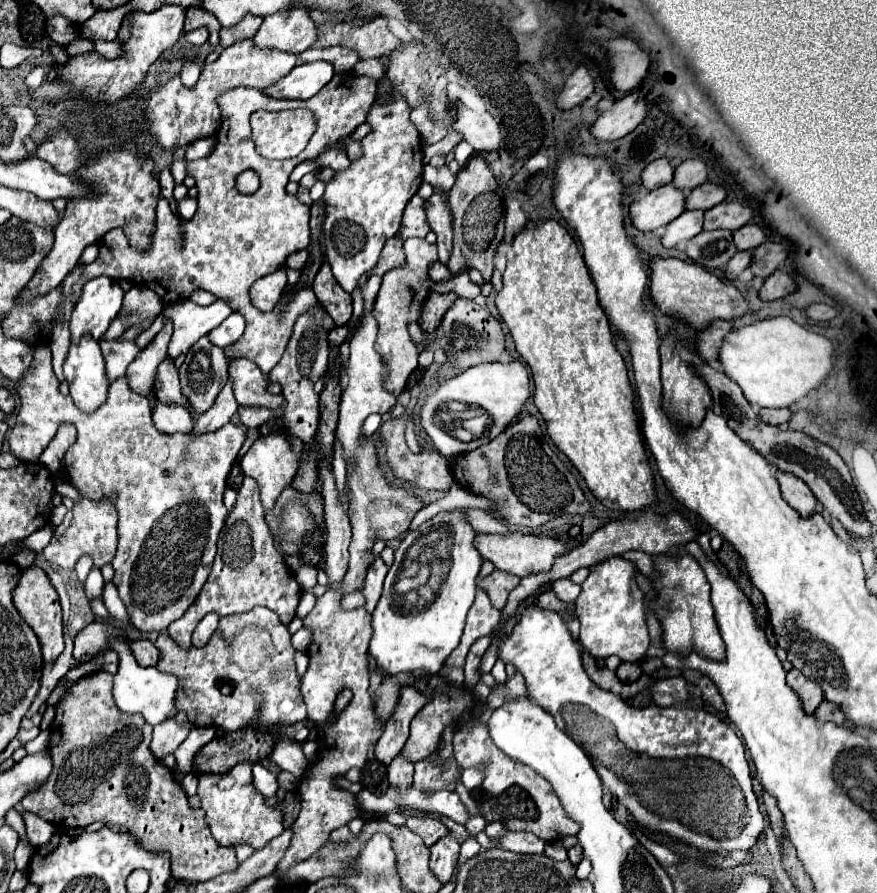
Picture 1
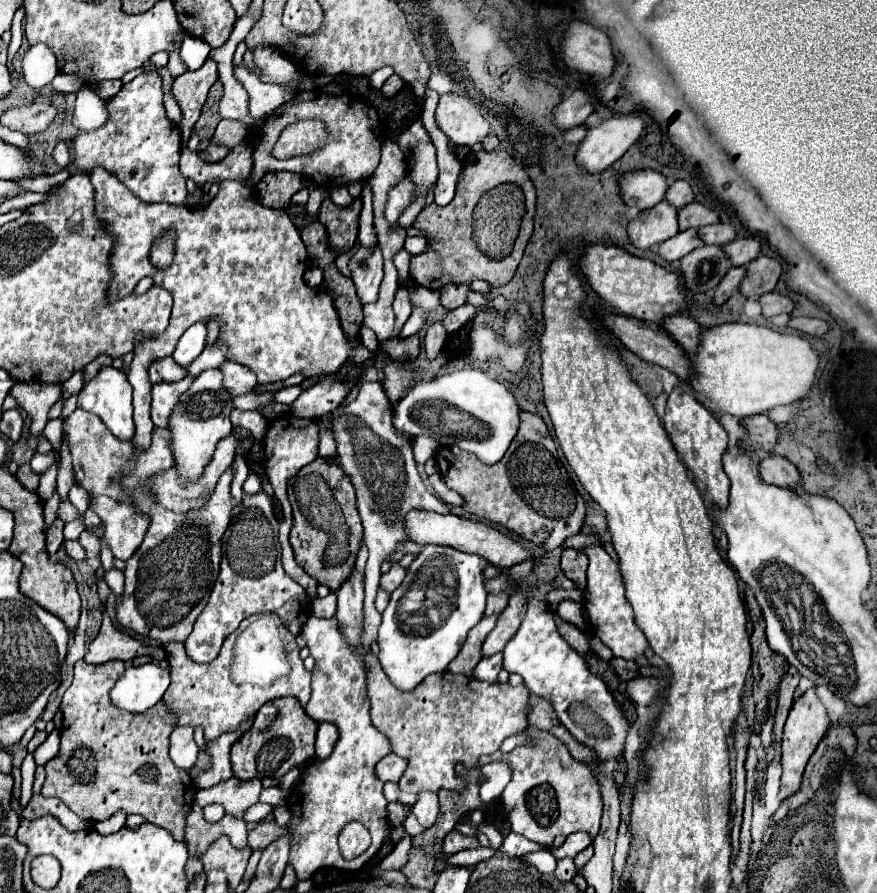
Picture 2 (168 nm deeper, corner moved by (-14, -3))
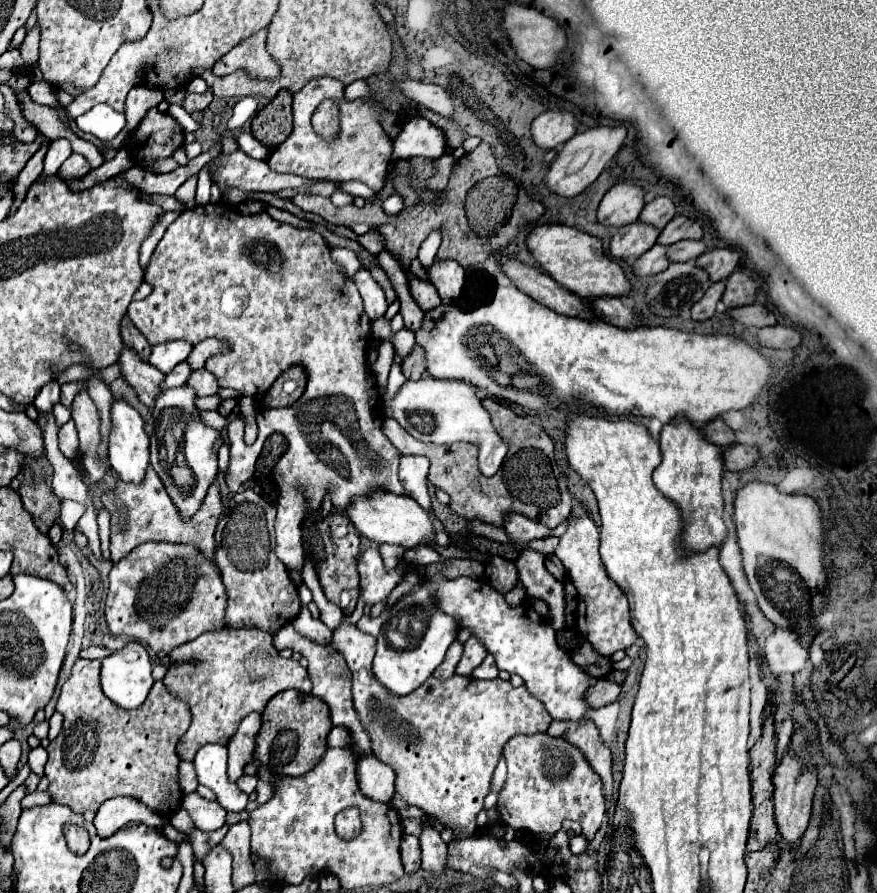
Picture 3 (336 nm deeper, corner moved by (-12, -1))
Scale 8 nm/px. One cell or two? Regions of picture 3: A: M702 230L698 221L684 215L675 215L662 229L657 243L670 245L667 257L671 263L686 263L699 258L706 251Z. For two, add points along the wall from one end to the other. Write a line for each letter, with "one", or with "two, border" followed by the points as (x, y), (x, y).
A: two, border (701, 239), (679, 239), (670, 245)

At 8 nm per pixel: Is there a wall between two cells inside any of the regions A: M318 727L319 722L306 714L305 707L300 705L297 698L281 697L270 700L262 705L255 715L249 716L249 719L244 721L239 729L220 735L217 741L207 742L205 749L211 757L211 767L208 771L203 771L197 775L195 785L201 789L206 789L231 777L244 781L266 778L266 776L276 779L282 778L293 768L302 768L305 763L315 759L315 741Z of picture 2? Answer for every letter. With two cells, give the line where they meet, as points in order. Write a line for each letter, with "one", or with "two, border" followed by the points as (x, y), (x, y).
A: two, border (255, 715), (250, 728), (230, 749), (231, 769), (234, 776)

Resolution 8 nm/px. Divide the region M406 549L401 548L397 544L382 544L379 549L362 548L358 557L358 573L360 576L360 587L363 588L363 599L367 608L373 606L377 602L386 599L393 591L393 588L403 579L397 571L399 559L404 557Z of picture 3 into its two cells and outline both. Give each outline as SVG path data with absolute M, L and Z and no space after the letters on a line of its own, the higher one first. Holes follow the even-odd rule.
M382 544L379 546L380 557L382 558L385 570L397 569L399 559L404 557L406 549L397 544Z
M370 547L362 548L358 557L358 573L360 576L360 587L364 590L363 599L367 608L386 599L393 591L393 588L403 580L397 569L389 571L385 570L382 558L380 557L379 549Z

